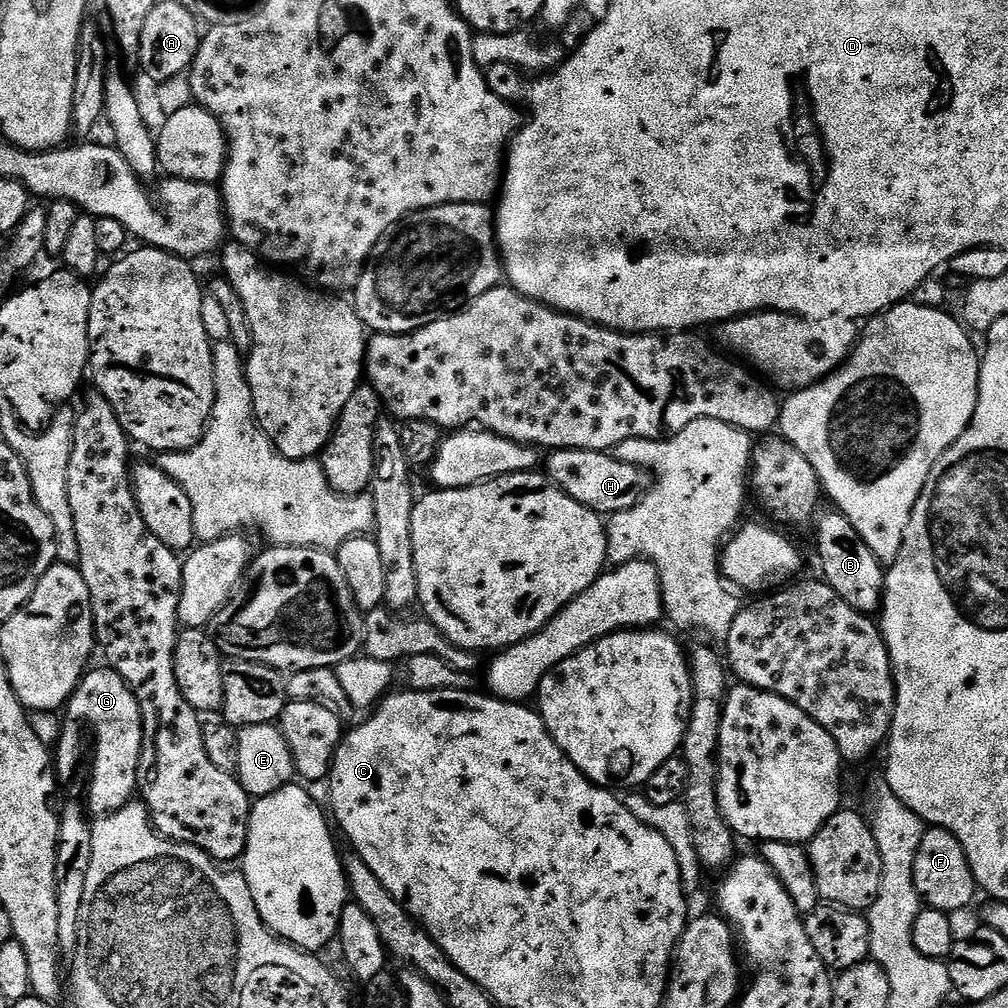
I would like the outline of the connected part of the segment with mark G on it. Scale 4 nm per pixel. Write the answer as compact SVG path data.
M94 668L85 671L83 680L66 705L66 713L72 720L89 724L96 735L96 753L92 756L92 777L88 780L86 808L89 813L102 817L122 810L133 803L137 795L136 775L144 745L144 723L140 703L138 698L134 698L128 683L113 668Z

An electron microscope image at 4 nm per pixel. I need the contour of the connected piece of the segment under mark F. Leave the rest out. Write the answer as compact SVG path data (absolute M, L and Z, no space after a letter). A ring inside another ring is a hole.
M929 827L925 831L922 846L918 846L918 858L914 858L914 886L921 901L939 912L957 914L971 906L978 885L970 870L966 850L962 850L962 842L958 842L950 830Z

